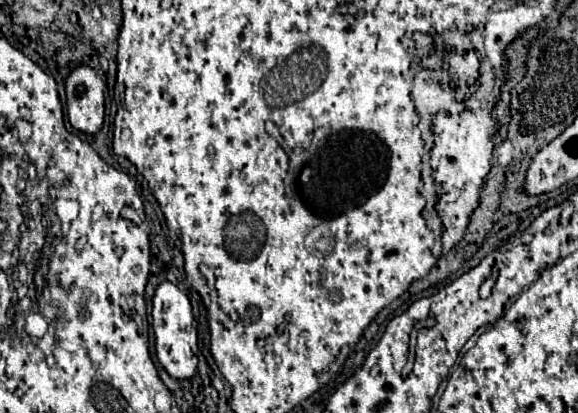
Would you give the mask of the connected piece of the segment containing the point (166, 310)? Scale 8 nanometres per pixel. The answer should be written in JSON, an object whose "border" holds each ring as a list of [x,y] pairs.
{"border":[[[169,281],[161,283],[155,291],[155,295],[153,295],[151,317],[153,317],[155,351],[157,351],[159,363],[175,379],[193,377],[197,373],[199,347],[197,347],[197,325],[195,325],[195,319],[193,319],[193,313],[191,313],[189,297],[183,291],[179,291],[173,283],[169,283]]]}

